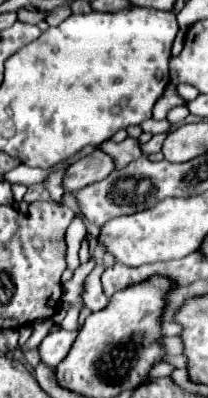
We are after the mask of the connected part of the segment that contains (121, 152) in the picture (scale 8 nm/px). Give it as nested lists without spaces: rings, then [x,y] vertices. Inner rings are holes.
[[[125,138],[121,144],[115,144],[115,142],[107,140],[99,146],[99,150],[107,152],[113,158],[115,170],[125,168],[129,162],[133,162],[141,156],[141,148],[139,148],[139,142],[135,138]]]

